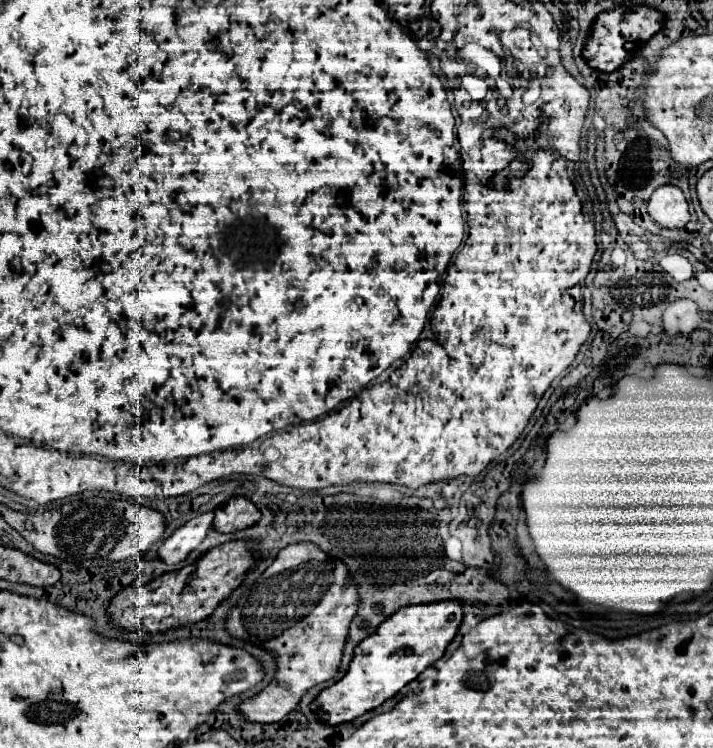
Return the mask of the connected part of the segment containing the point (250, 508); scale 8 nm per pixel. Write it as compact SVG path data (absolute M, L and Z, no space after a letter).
M232 496L214 510L214 528L218 532L234 532L248 528L260 520L260 510L246 496Z

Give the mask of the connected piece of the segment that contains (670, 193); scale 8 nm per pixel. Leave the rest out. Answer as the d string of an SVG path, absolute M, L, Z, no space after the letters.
M658 186L648 202L650 216L664 228L682 228L690 220L688 200L678 186Z

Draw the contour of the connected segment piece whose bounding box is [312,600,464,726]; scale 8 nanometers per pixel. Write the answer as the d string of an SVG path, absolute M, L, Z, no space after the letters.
M460 600L402 606L396 614L388 616L374 634L356 646L348 674L330 688L322 690L312 702L312 710L322 722L336 726L378 708L384 700L392 698L400 688L444 656L462 624L462 606L464 604Z

